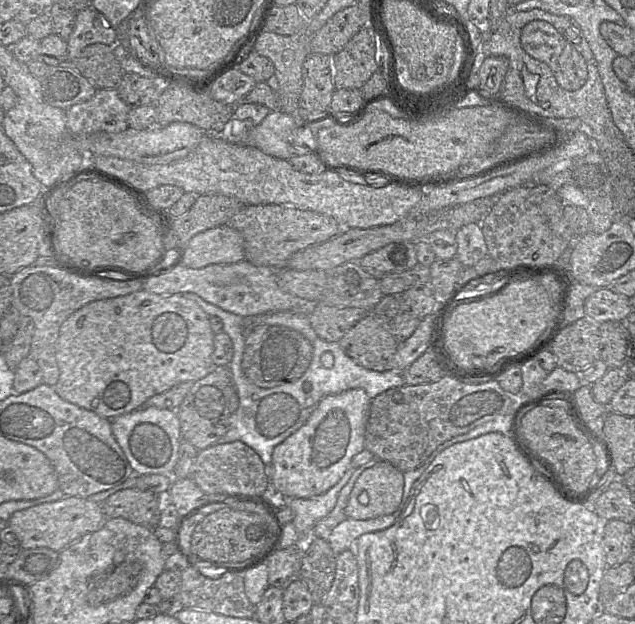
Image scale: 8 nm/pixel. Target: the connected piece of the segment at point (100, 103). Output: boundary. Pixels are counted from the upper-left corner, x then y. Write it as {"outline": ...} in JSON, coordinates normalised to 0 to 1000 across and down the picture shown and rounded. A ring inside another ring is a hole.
{"outline":[[[153,143],[140,160],[102,178],[106,205],[118,218],[194,212],[202,205],[200,184],[205,175],[187,155],[184,143]]]}

